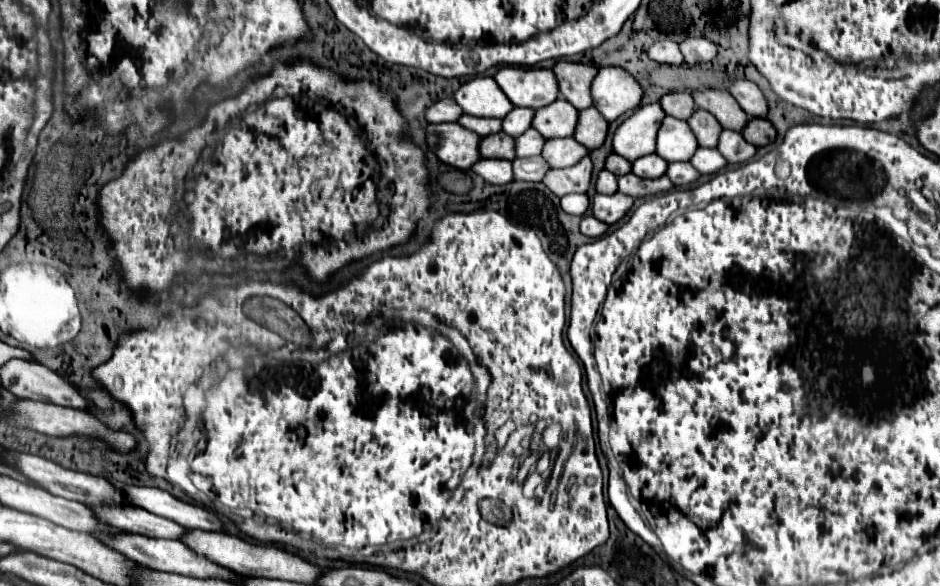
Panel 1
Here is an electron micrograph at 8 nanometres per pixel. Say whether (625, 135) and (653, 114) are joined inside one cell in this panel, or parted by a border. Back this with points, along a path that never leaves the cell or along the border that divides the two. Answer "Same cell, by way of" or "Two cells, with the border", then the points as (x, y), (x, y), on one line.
Same cell, by way of (639, 122)

